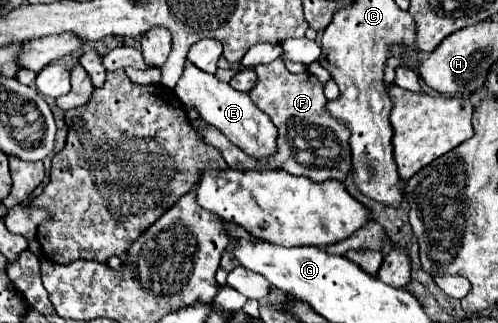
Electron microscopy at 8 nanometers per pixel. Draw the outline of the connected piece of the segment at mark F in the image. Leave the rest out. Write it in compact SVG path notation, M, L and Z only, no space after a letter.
M275 59L273 63L267 65L257 65L257 83L249 91L249 97L253 103L263 109L269 119L275 123L279 129L279 151L269 159L269 161L255 161L249 155L245 155L239 147L235 147L219 129L203 123L193 123L195 131L203 137L205 143L211 143L223 153L223 159L231 169L283 169L291 175L301 175L307 177L315 183L321 181L345 181L347 173L351 171L351 149L349 149L349 131L337 123L325 109L325 95L323 95L323 85L319 79L307 71L303 73L289 73L283 65L281 59Z

